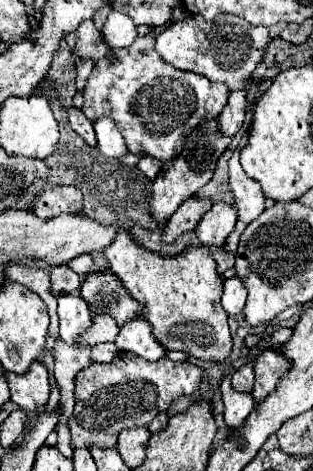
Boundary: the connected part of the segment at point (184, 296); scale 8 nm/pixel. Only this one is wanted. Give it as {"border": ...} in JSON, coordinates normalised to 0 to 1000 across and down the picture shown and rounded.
{"border":[[[380,488],[367,514],[342,522],[329,539],[412,624],[463,645],[457,675],[482,684],[495,718],[534,743],[591,743],[642,764],[719,769],[738,747],[738,705],[725,662],[706,654],[712,590],[693,582],[693,561],[661,522],[604,522],[585,535],[540,544],[425,514],[419,493]]]}

